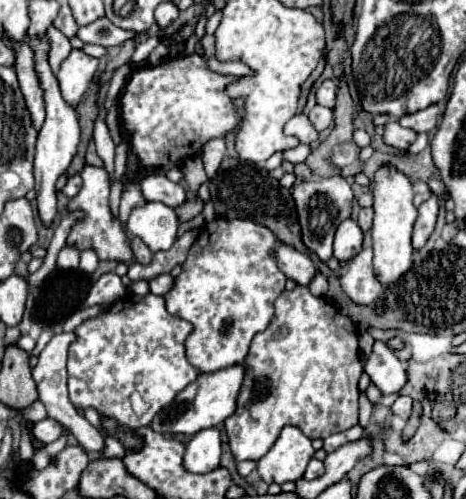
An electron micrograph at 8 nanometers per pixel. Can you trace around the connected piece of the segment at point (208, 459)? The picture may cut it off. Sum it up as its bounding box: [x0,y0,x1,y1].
[184,429,220,473]

